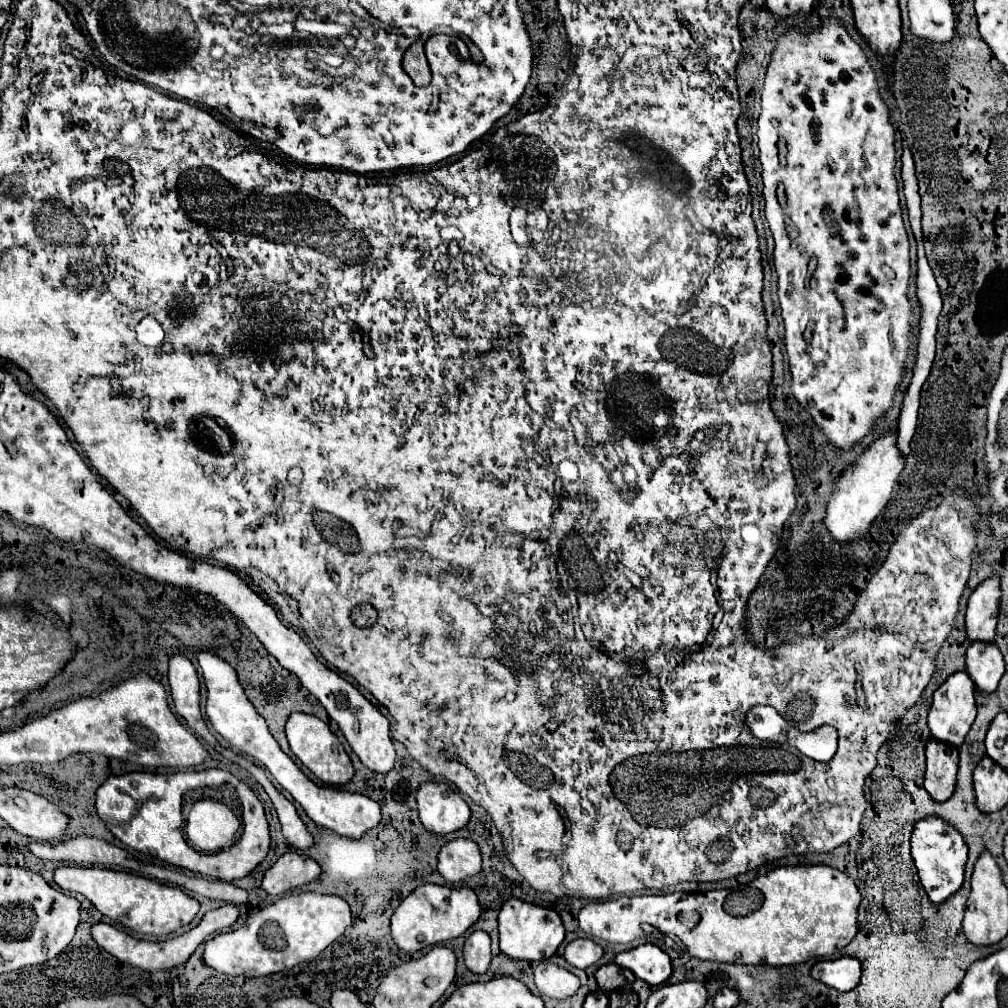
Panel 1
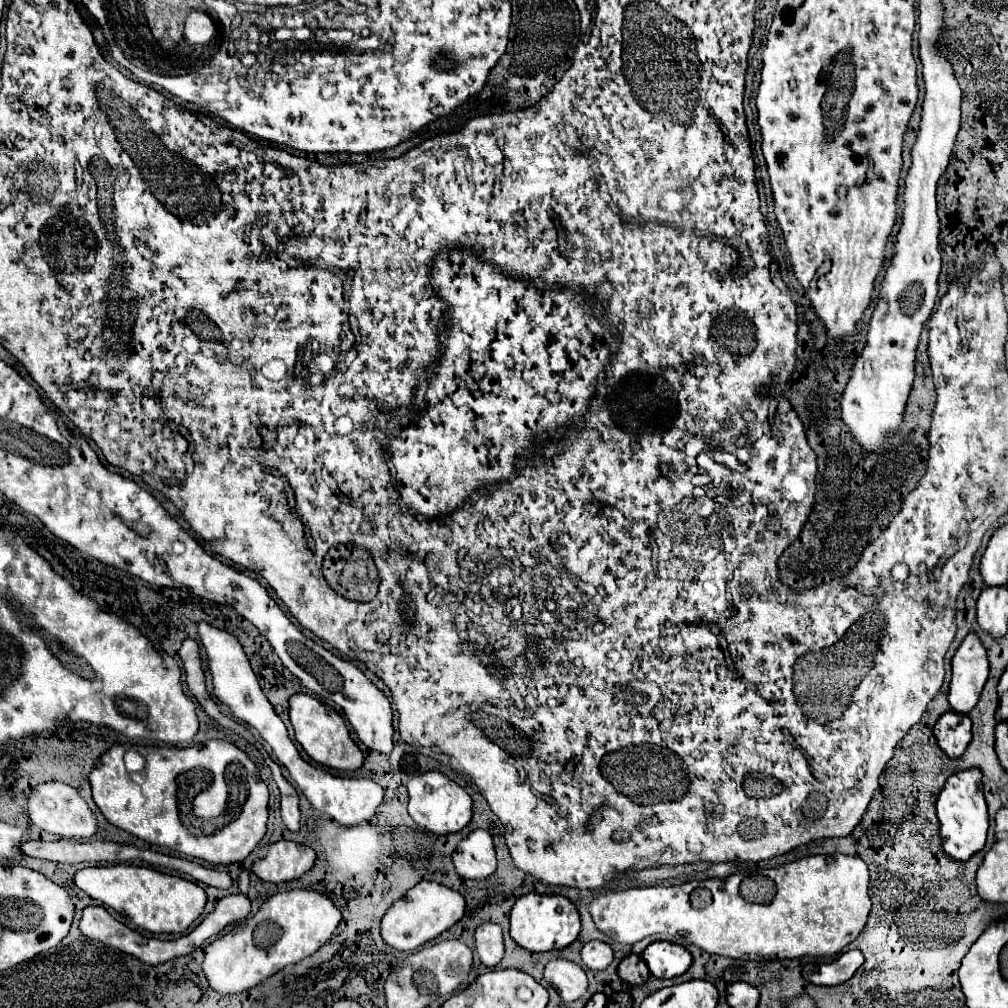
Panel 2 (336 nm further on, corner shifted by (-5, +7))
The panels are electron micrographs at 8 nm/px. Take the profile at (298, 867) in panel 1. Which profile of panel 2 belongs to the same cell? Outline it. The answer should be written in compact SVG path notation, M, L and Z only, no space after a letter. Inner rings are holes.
M278 841L272 843L268 853L254 863L254 873L268 883L282 883L300 879L306 871L314 867L316 853L306 845L298 845L294 841Z

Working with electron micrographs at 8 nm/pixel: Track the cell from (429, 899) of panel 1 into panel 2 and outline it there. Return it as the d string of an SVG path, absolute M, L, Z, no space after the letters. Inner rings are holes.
M420 881L408 889L408 893L398 899L382 917L382 939L398 951L414 951L458 923L464 917L464 911L466 901L458 891L436 881Z

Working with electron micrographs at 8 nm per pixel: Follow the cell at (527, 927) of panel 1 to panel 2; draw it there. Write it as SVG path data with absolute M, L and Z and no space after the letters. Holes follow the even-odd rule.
M522 895L510 911L510 937L524 949L532 953L564 949L580 933L580 917L570 899L562 895Z

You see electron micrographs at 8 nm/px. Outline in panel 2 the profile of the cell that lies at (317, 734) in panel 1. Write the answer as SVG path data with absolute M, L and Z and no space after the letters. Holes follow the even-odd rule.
M298 693L290 697L290 721L296 733L296 741L316 763L332 769L340 769L340 771L356 771L362 767L364 755L360 747L350 739L344 719L336 713L334 707L318 701L316 697Z

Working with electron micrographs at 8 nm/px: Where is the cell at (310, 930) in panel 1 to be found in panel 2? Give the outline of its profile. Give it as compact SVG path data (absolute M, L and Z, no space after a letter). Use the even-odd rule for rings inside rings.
M292 889L292 891L276 893L260 907L260 911L252 919L246 919L244 925L224 933L222 937L214 939L212 943L208 943L204 947L204 965L202 965L204 975L210 983L210 987L220 991L220 993L246 991L246 989L258 985L260 981L264 981L266 977L278 973L282 967L294 965L294 963L310 957L312 953L316 953L324 943L328 943L332 939L332 933L338 927L340 919L342 919L342 915L334 907L334 903L318 891Z

